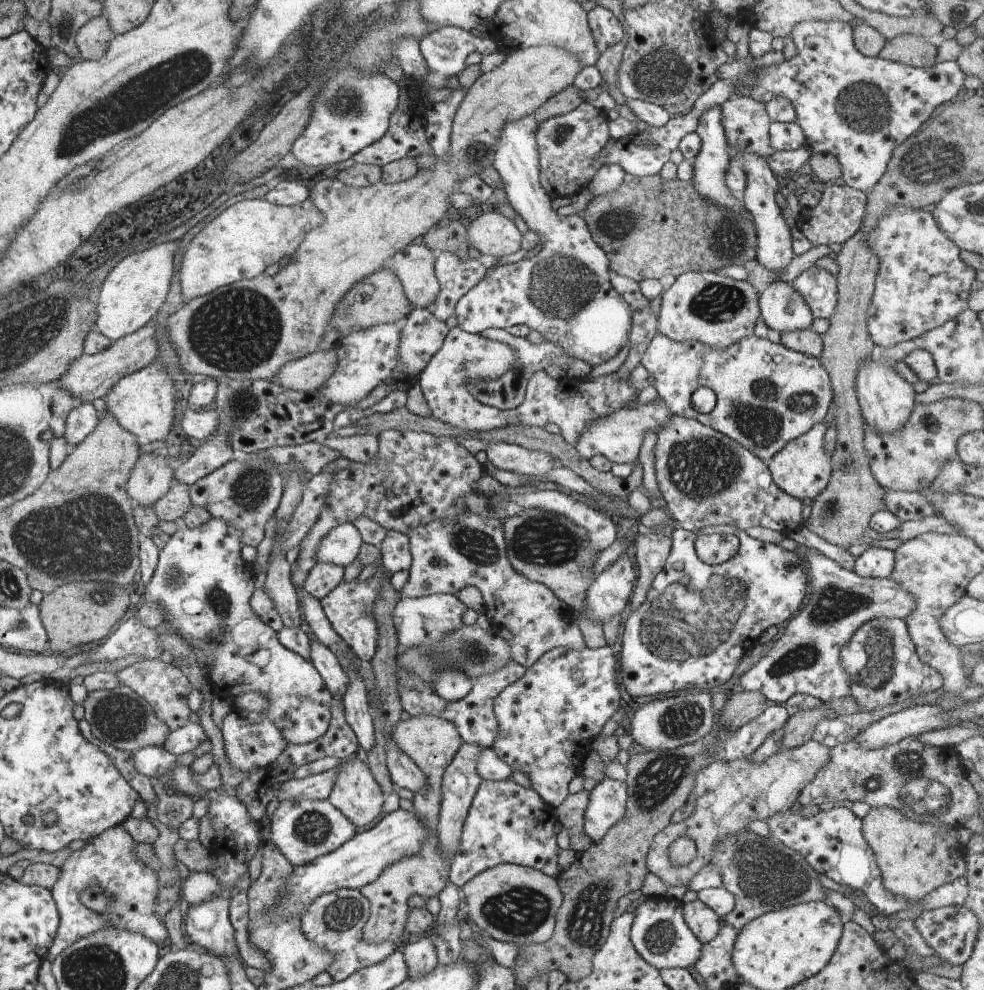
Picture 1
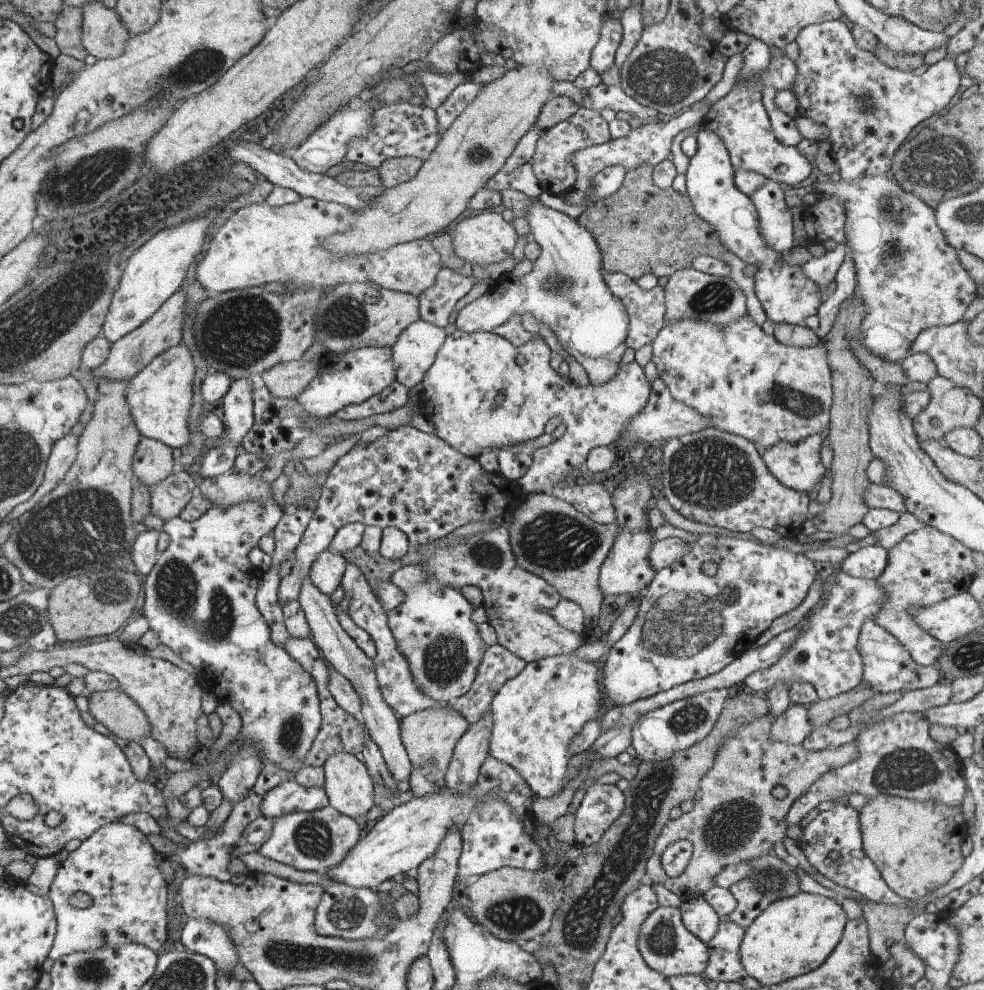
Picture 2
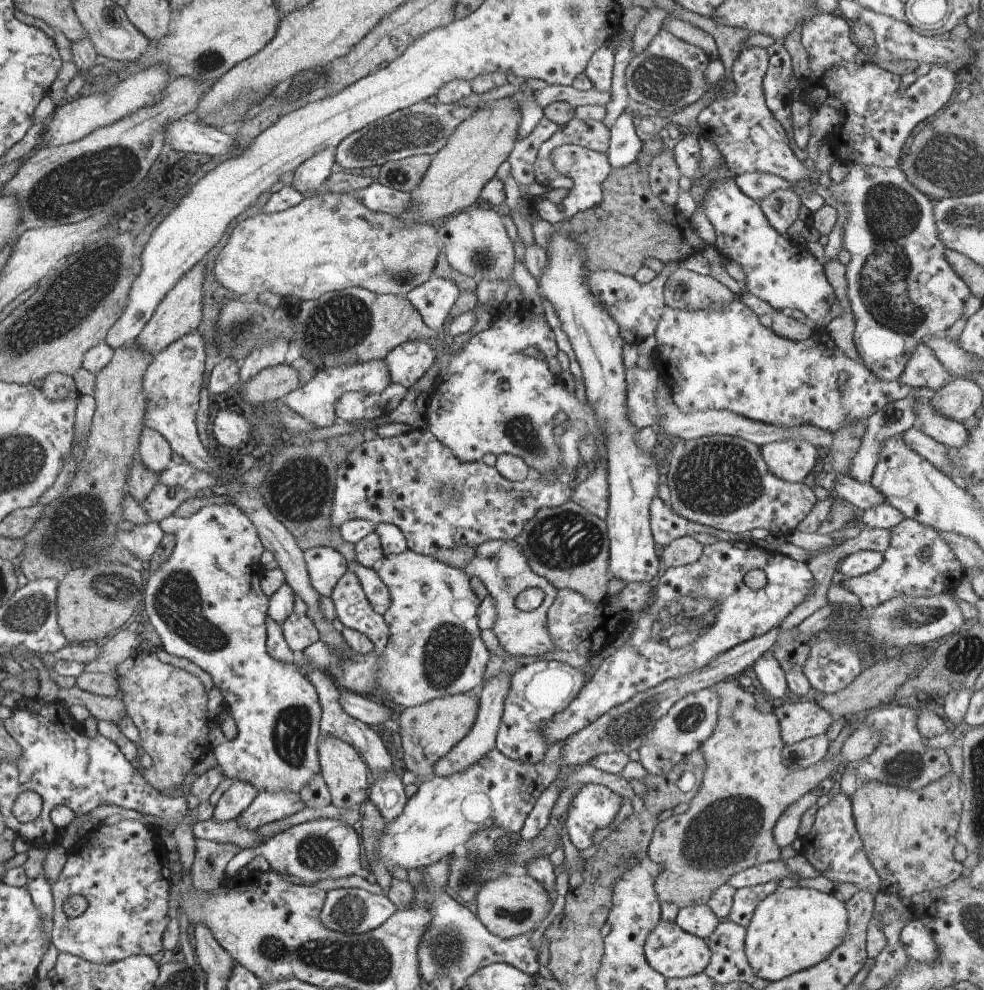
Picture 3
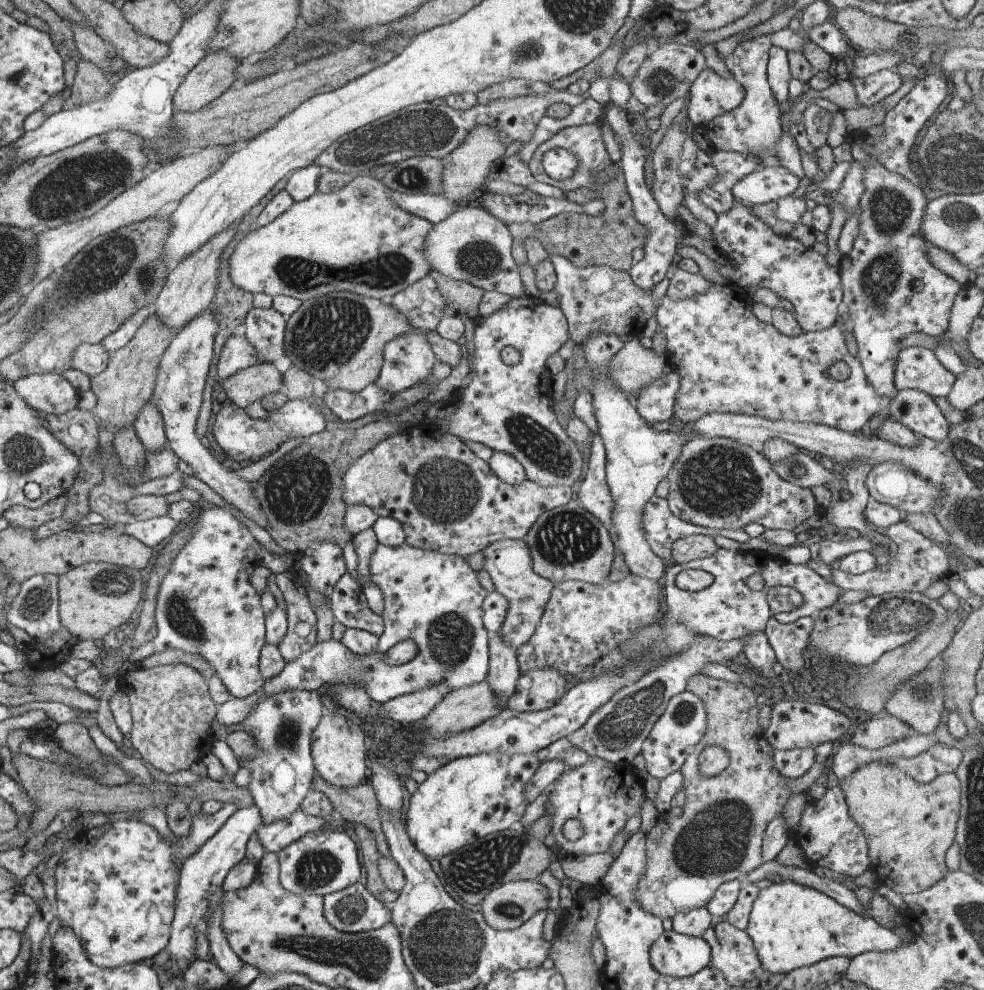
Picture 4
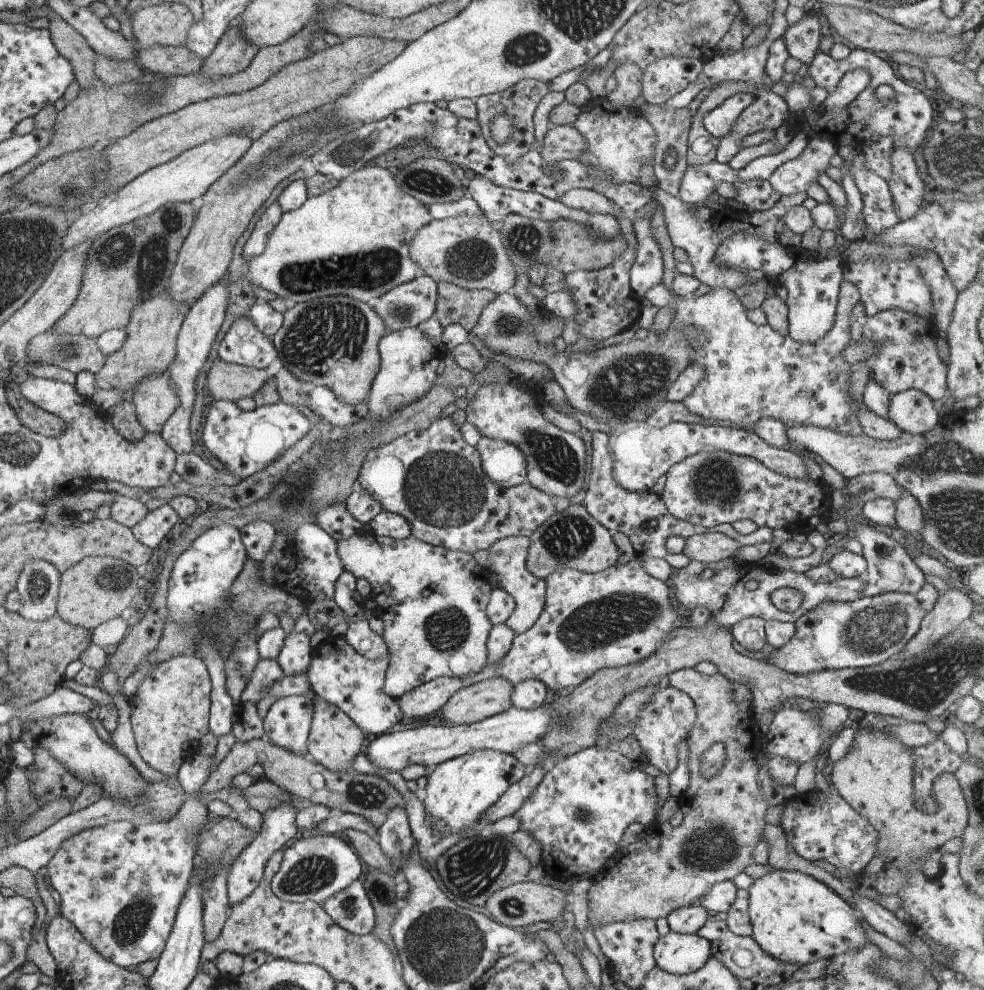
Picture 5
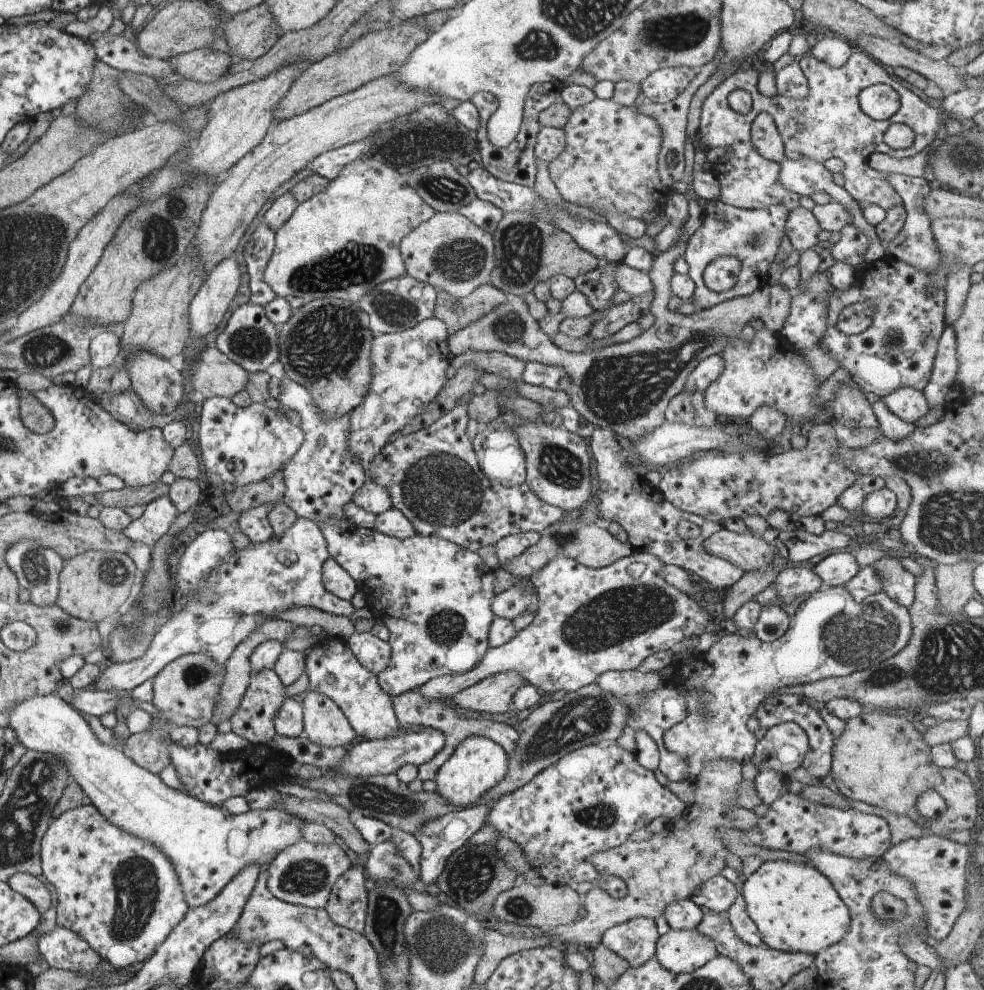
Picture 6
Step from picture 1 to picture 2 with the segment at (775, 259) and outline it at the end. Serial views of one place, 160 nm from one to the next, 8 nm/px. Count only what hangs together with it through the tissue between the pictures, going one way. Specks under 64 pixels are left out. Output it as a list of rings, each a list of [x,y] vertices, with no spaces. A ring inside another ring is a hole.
[[[772,179],[750,196],[759,214],[761,235],[766,244],[780,254],[786,254],[795,246],[791,208],[786,205],[784,197],[780,184]]]

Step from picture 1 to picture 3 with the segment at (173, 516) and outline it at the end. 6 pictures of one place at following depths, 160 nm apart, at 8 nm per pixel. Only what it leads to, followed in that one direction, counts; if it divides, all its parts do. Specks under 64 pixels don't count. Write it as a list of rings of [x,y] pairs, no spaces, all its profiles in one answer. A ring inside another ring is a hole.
[[[158,483],[140,506],[152,521],[160,523],[174,515],[174,512],[189,498],[184,488],[172,489],[166,484]]]

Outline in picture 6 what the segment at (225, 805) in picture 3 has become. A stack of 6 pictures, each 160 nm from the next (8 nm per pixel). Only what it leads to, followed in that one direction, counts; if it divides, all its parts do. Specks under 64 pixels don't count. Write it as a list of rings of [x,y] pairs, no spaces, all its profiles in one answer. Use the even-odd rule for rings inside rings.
[[[94,805],[78,806],[74,810],[68,810],[52,822],[50,828],[46,831],[42,841],[42,860],[43,860],[43,876],[48,880],[53,890],[58,896],[57,910],[57,925],[68,928],[78,934],[102,959],[107,960],[112,967],[117,970],[124,970],[132,964],[144,962],[148,956],[152,957],[156,952],[158,944],[163,945],[171,936],[172,930],[183,921],[187,916],[191,907],[188,905],[182,884],[180,884],[180,876],[176,872],[176,868],[172,866],[172,860],[168,860],[164,852],[158,850],[156,844],[144,842],[128,832],[124,832],[120,826],[114,826],[110,820],[104,818],[102,814],[95,808]]]

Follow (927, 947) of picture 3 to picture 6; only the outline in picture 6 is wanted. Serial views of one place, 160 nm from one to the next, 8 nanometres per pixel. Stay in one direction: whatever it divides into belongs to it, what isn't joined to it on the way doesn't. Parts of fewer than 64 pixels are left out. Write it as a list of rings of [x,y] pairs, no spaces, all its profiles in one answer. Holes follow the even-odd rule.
[[[788,860],[763,862],[759,870],[743,880],[742,896],[746,902],[749,918],[756,924],[763,945],[782,952],[804,952],[816,956],[820,950],[826,950],[838,944],[850,928],[850,912],[842,902],[828,878],[816,868]]]

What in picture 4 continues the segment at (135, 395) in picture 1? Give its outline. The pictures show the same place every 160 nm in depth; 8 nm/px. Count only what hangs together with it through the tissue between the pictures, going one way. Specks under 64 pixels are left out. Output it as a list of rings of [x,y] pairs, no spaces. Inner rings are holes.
[[[210,308],[188,322],[184,328],[179,329],[177,336],[168,346],[156,370],[156,391],[152,403],[158,408],[165,427],[167,447],[176,454],[180,461],[188,463],[197,479],[206,483],[226,504],[232,504],[247,518],[268,530],[268,520],[254,496],[252,484],[238,476],[232,476],[212,454],[208,448],[202,446],[200,438],[196,436],[196,422],[203,402],[203,392],[210,372],[210,364],[214,359],[213,351],[215,337],[218,333],[218,324],[212,316]]]

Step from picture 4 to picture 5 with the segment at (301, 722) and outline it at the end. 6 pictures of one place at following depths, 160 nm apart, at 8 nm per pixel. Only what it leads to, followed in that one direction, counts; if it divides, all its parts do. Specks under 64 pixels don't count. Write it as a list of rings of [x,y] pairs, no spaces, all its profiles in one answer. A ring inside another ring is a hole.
[[[312,694],[278,699],[263,719],[265,738],[296,755],[308,755],[315,701]],[[296,797],[288,798],[286,802],[280,802],[278,806],[274,806],[274,808],[270,808],[270,810],[264,812],[264,815],[262,815],[262,818],[264,818],[262,830],[260,830],[258,836],[254,838],[254,841],[250,842],[250,844],[242,850],[242,853],[234,860],[232,866],[230,866],[227,894],[231,906],[242,902],[244,898],[248,898],[248,896],[256,890],[262,879],[264,866],[266,866],[266,862],[270,860],[272,854],[274,854],[276,850],[283,849],[299,836],[296,823],[298,810],[296,810],[296,804],[294,804],[294,800],[296,799]]]

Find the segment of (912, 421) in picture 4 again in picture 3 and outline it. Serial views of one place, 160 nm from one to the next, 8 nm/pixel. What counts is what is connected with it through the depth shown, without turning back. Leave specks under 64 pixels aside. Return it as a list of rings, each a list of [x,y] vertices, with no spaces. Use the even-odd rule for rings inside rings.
[[[917,400],[916,425],[927,436],[946,448],[962,448],[968,442],[968,430],[964,424],[938,414],[928,400]]]

